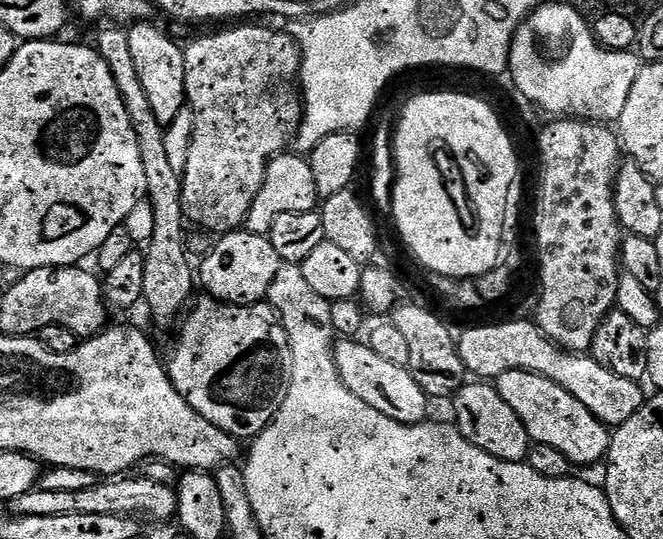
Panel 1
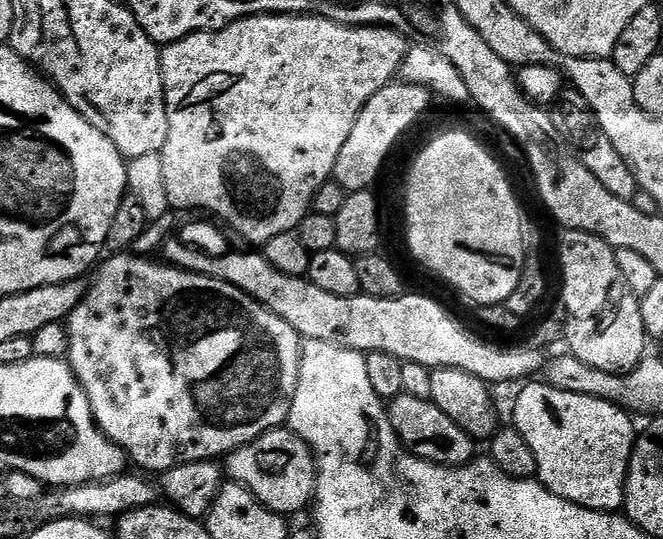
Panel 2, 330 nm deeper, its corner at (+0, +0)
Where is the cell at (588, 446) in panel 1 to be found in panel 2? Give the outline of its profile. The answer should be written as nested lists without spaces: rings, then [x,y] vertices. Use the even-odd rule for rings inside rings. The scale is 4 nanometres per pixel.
[[[536,382],[525,383],[521,387],[525,388],[517,394],[511,423],[522,434],[522,438],[526,438],[530,450],[534,450],[534,458],[538,462],[536,476],[540,483],[558,494],[558,498],[566,498],[566,502],[574,502],[595,512],[619,513],[624,507],[624,483],[634,447],[633,417],[609,400],[572,394],[543,382],[532,383]]]

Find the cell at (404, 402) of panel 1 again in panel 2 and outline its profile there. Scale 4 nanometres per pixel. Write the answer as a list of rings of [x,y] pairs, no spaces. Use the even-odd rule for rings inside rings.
[[[401,394],[387,405],[387,409],[388,422],[394,426],[400,443],[418,458],[435,464],[459,466],[468,464],[477,455],[477,441],[464,433],[458,426],[458,422],[450,418],[450,414],[438,410],[433,400],[423,400]]]

